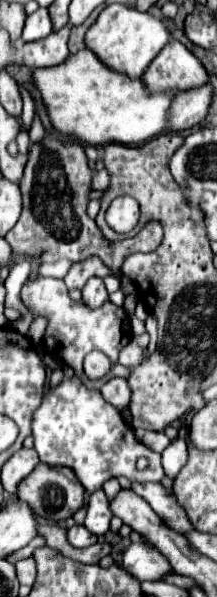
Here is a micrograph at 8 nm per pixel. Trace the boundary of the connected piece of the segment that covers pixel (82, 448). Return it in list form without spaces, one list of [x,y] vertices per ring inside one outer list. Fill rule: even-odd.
[[[77,375],[63,377],[63,381],[43,395],[41,405],[33,413],[33,439],[39,459],[47,465],[63,465],[75,471],[87,493],[95,493],[105,481],[127,477],[131,483],[161,483],[165,477],[161,455],[147,449],[123,415],[109,405],[99,391],[87,389]],[[139,457],[149,459],[145,471],[135,469]]]

